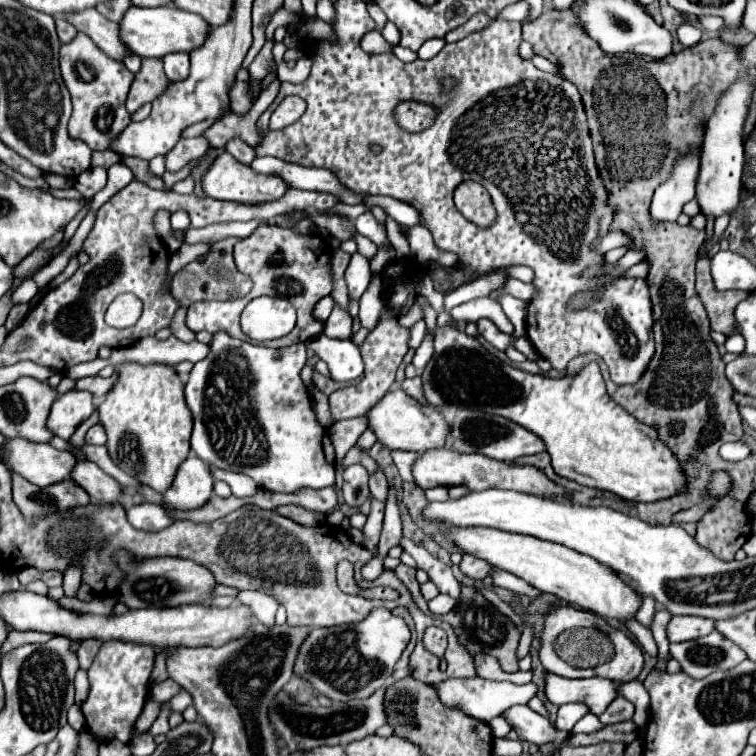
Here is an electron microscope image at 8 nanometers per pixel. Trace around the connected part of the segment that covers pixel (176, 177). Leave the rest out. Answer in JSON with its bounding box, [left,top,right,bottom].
[163,164,191,190]

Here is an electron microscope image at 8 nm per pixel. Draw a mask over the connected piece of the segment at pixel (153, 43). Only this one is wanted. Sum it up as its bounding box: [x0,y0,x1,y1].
[121,4,209,58]

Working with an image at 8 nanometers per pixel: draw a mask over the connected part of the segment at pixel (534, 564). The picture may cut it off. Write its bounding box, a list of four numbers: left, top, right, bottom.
[449,528,641,622]

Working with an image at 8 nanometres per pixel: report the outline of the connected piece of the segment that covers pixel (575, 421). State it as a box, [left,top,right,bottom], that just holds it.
[423,326,689,502]

